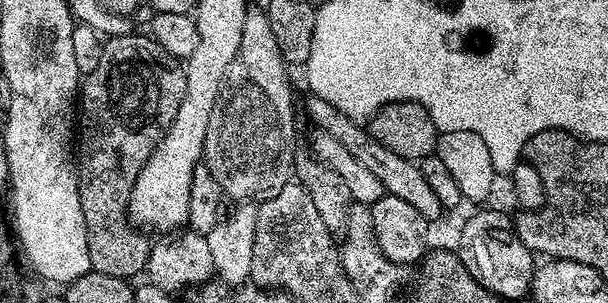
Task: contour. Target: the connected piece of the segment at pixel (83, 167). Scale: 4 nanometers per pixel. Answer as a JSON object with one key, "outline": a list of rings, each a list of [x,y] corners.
{"outline":[[[143,35],[110,36],[104,42],[97,69],[82,80],[77,95],[77,174],[91,270],[128,281],[134,280],[134,275],[142,276],[146,272],[153,246],[152,240],[147,240],[148,236],[127,216],[129,197],[145,161],[149,161],[153,149],[157,149],[165,137],[173,117],[177,117],[181,97],[185,97],[187,80],[184,64],[165,53],[155,39]]]}

